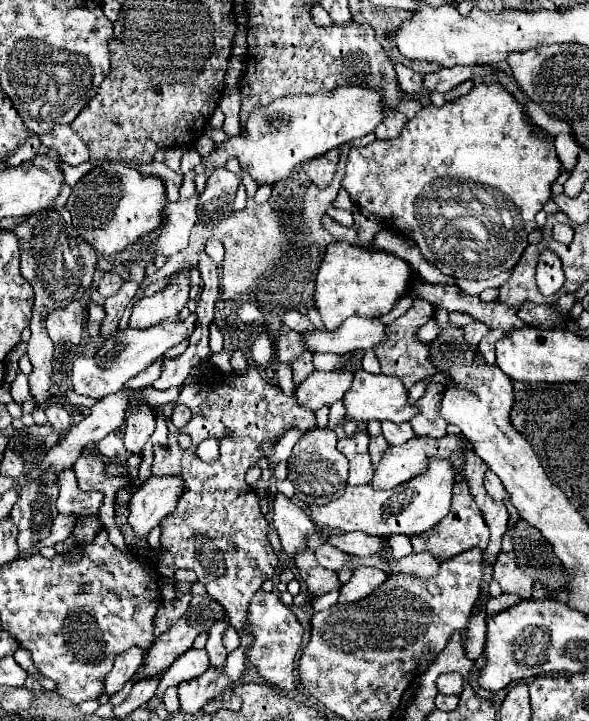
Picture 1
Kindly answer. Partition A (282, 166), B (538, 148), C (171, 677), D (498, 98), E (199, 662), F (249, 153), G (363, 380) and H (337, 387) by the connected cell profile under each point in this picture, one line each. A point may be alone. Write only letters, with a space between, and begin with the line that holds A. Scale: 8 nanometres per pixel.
A F
B D
C E
G
H

